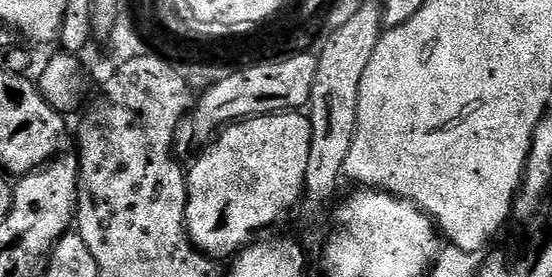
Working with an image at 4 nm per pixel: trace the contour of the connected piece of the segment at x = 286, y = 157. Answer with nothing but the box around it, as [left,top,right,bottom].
[185,110,311,258]

